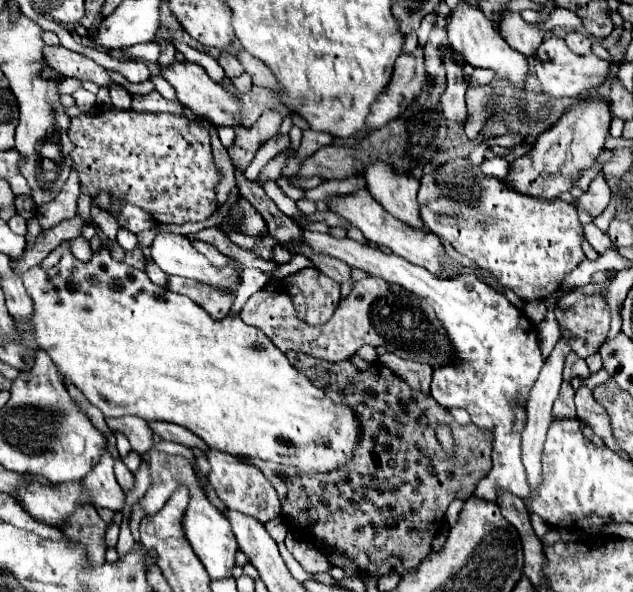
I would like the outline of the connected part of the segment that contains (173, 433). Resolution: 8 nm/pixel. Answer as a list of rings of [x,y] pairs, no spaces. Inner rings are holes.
[[[150,422],[150,428],[162,438],[162,440],[172,440],[178,444],[184,444],[188,448],[200,450],[204,454],[210,452],[210,448],[204,444],[204,440],[198,440],[196,434],[192,434],[190,430],[178,426],[178,424],[170,424],[170,422]]]

